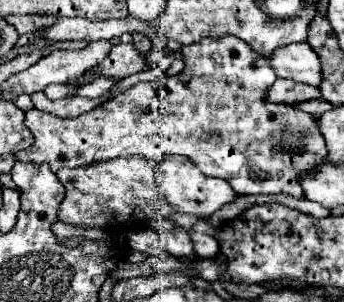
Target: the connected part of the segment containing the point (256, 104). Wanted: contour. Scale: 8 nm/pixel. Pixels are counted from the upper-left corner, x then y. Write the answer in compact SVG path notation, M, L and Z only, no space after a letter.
M225 36L225 38L201 38L201 42L193 42L189 46L183 46L181 48L181 54L183 54L183 62L185 62L185 68L183 72L179 72L177 76L167 76L163 78L163 82L153 82L153 84L137 84L121 94L117 94L115 98L107 100L105 106L97 106L89 112L83 112L75 118L59 118L55 114L49 114L49 112L41 112L37 108L31 108L25 116L25 126L31 130L35 142L21 150L17 154L17 160L21 162L47 162L51 166L53 172L61 170L61 168L79 168L79 166L91 166L95 162L107 162L111 158L129 158L129 156L141 156L141 158L147 158L147 160L155 160L155 162L161 162L165 154L181 154L181 156L187 156L195 162L195 166L199 166L199 170L207 176L215 176L215 178L223 178L231 184L231 188L243 196L243 194L291 194L295 198L303 198L303 190L297 182L297 176L305 170L313 170L317 166L323 164L325 160L325 154L327 154L327 148L325 148L325 142L317 130L317 122L311 114L307 112L301 112L301 110L295 110L293 106L281 106L281 104L267 104L263 100L263 90L267 86L271 86L275 82L275 74L273 74L273 66L269 66L269 60L261 54L257 54L255 50L249 48L247 42L241 42L241 38L237 36Z

